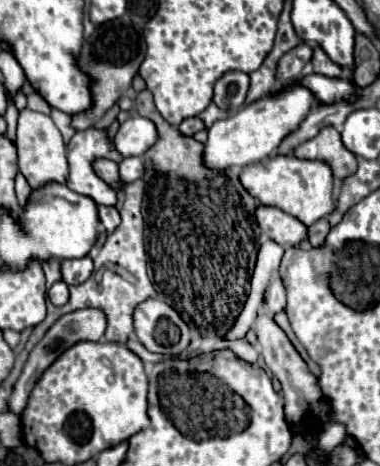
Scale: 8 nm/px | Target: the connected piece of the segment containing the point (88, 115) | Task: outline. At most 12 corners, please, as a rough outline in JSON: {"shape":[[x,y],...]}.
{"shape":[[127,18],[97,26],[77,68],[93,106],[71,116],[91,128],[131,86],[145,40]]}

